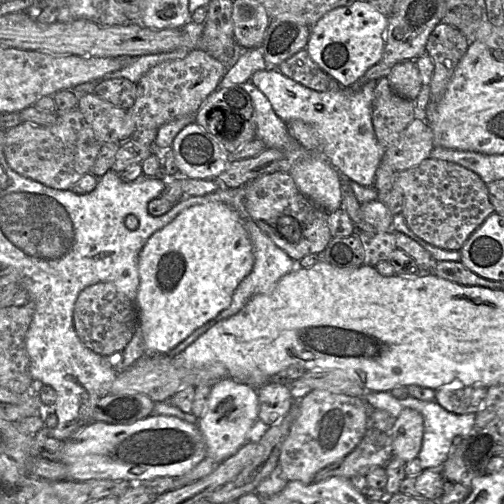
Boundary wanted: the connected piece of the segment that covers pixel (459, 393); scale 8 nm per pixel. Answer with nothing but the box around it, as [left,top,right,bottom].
[435,387,487,414]

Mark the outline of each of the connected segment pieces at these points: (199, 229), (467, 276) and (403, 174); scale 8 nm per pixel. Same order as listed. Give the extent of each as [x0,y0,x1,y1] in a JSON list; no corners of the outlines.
[[135,202,255,355],[433,261,502,289],[395,158,495,250]]

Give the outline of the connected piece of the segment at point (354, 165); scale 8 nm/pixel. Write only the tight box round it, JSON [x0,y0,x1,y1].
[250,68,384,186]

